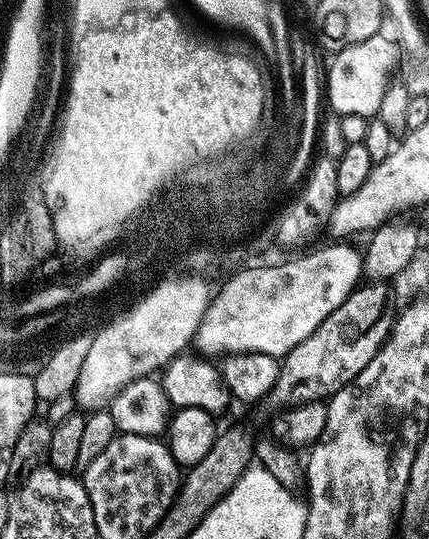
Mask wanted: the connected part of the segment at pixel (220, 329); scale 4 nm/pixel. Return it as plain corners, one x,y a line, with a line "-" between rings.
331,243
324,249
315,249
304,257
283,261
280,265
265,265
261,269
253,267
245,274
245,279
235,287
228,287
216,297
215,303
208,306
199,329
195,332
194,348
200,354
219,353
264,353
276,359
282,358
301,339
308,337
334,309
341,307
345,299
360,284
363,272
364,254
359,253
351,243

